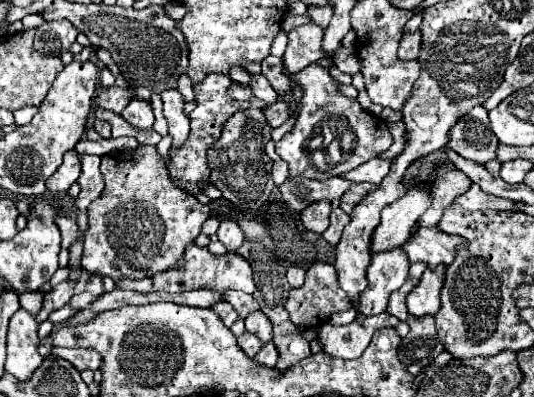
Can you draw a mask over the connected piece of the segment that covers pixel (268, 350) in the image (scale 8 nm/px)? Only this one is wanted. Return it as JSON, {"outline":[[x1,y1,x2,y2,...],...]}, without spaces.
{"outline":[[268,342,256,356,256,362,262,364,262,366,274,366,276,360,278,360,278,352,276,352,276,346,272,342]]}

